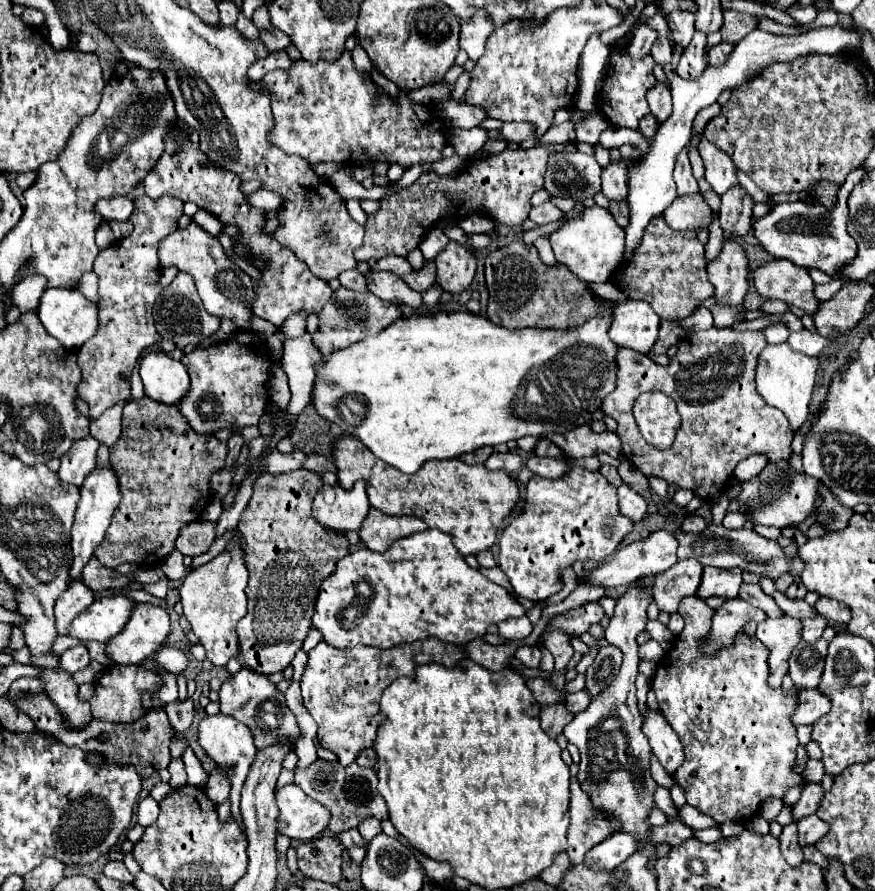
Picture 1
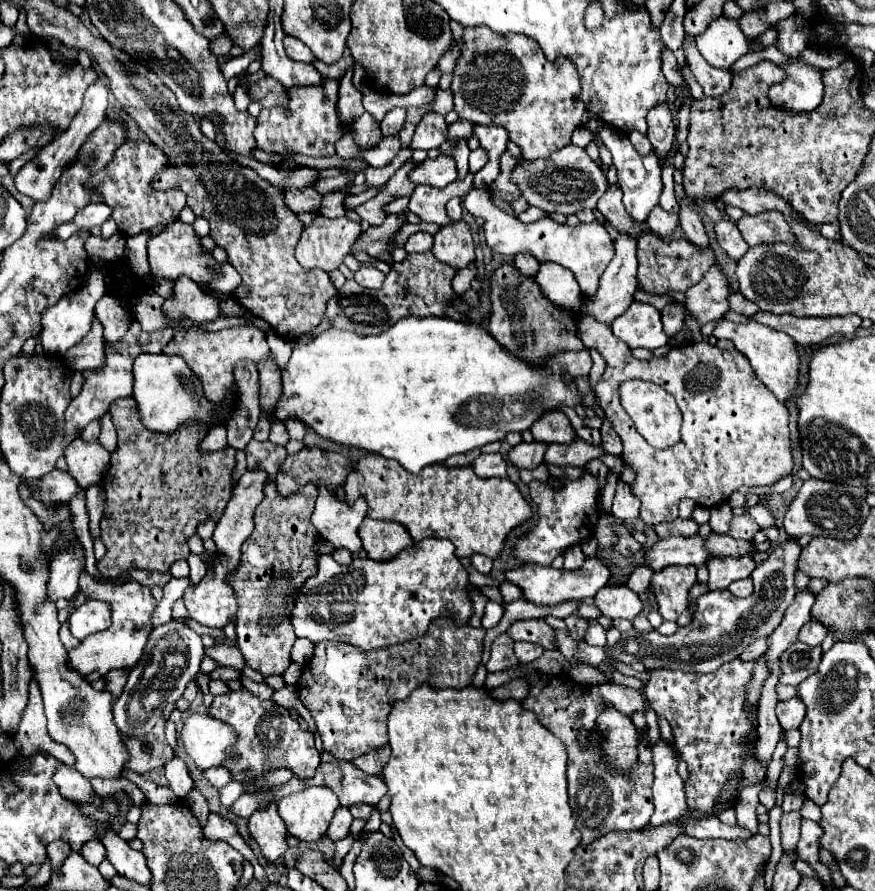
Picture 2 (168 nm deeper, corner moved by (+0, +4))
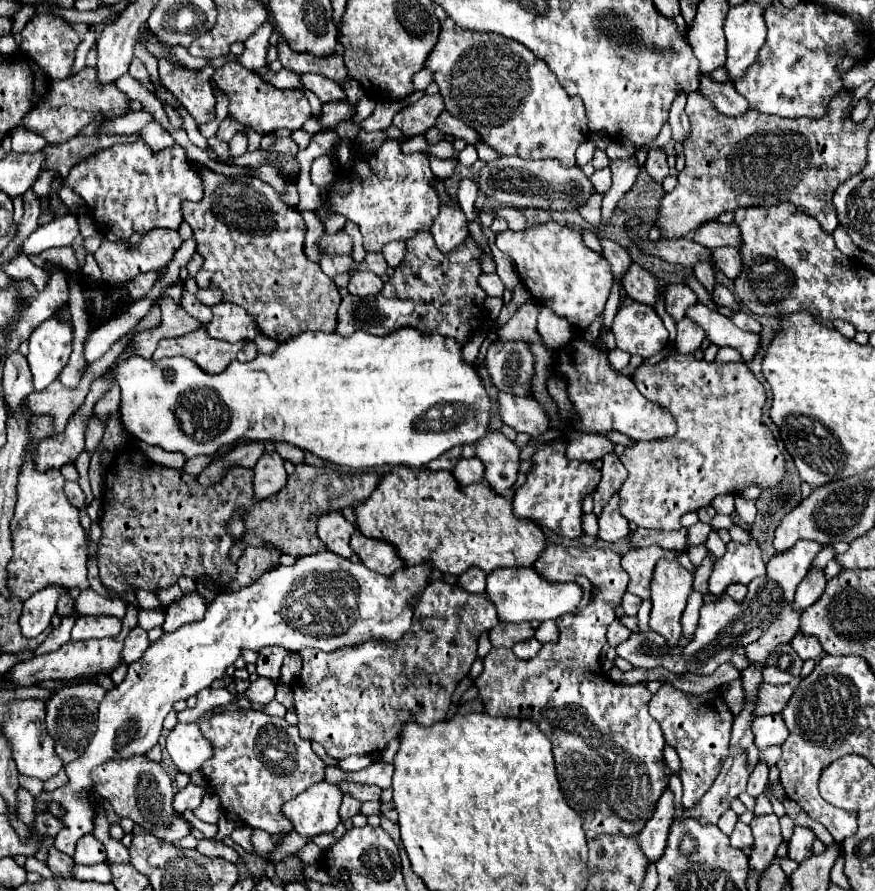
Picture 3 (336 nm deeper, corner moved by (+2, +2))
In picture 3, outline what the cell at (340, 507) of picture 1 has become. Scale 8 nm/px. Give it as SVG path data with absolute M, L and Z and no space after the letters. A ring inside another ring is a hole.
M326 513L322 521L318 521L318 537L326 545L328 551L350 559L354 551L350 549L350 537L354 533L354 525L350 525L342 513Z

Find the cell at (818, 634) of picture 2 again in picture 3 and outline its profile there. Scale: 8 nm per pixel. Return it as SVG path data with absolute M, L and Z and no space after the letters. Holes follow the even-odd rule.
M798 633L794 639L792 639L792 647L794 651L800 655L802 661L808 661L808 659L814 659L818 661L824 651L822 651L822 645L816 637L802 637L802 633Z

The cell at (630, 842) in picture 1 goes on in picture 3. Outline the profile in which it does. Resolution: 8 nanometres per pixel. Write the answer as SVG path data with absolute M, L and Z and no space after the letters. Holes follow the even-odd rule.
M742 821L736 823L730 839L732 839L732 845L734 847L740 847L740 849L744 849L744 847L750 847L752 849L754 847L754 837L750 833L750 827L746 823L742 823Z

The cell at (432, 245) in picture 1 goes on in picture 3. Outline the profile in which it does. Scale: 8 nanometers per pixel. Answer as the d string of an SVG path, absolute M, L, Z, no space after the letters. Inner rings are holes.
M388 243L388 245L384 245L382 247L382 251L380 251L382 255L384 255L384 259L386 259L386 263L388 263L388 267L398 267L400 265L400 261L404 259L404 253L406 253L406 247L404 247L404 243Z

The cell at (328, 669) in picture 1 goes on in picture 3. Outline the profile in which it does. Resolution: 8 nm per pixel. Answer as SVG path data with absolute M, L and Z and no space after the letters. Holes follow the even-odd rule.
M444 581L430 583L420 593L420 599L416 597L414 603L410 603L410 607L414 609L412 627L394 643L376 639L358 647L338 649L334 653L322 653L316 649L298 651L302 657L302 673L294 681L292 693L302 739L318 741L334 759L346 759L350 755L384 751L388 741L412 719L424 727L446 719L454 689L476 661L480 635L498 625L498 617L494 613L494 605L486 601L486 593L472 595Z

